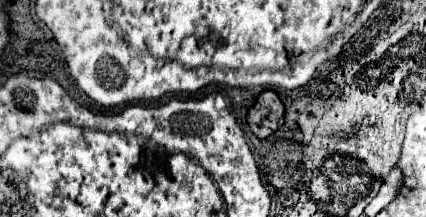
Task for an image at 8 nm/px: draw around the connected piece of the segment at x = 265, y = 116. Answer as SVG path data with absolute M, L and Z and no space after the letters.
M262 91L248 111L248 127L258 139L266 139L280 129L284 119L284 105L274 91Z

